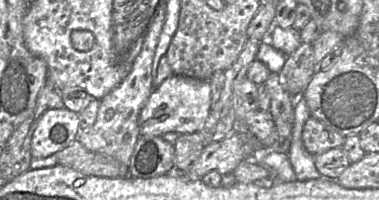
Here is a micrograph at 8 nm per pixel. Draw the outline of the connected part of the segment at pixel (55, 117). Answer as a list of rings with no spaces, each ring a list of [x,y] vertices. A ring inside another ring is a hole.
[[[67,108],[47,109],[32,135],[32,158],[44,159],[63,150],[77,139],[79,132],[78,113]]]

